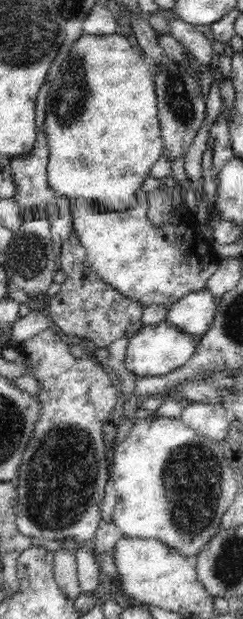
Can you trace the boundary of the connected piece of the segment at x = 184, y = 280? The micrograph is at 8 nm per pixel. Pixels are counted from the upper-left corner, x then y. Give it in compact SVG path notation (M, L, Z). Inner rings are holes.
M150 175L143 181L141 188L137 190L135 205L123 213L111 213L107 211L93 212L93 214L78 214L79 204L76 209L75 199L70 199L73 213L73 229L78 236L78 240L86 249L86 257L90 262L91 268L112 288L128 298L128 300L138 301L140 306L165 305L169 306L176 300L183 298L186 294L197 292L204 288L205 283L212 274L217 272L221 258L216 256L210 244L202 237L200 226L192 213L188 210L185 199L181 195L181 185L173 179L172 176L167 178L154 178ZM169 187L173 195L174 210L172 220L165 227L157 228L147 219L147 210L149 208L148 196L153 190Z

